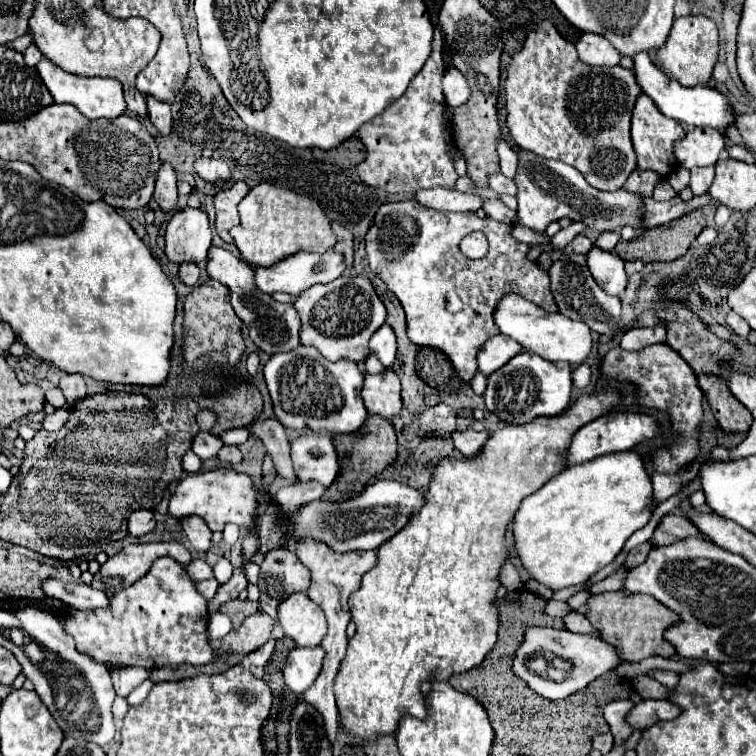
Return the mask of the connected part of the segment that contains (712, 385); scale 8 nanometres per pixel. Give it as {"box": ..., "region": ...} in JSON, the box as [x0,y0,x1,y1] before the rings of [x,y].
{"box":[698,375,754,433],"region":[[[698,375],[698,385],[724,431],[746,433],[754,421],[752,413],[730,393],[726,381],[718,375]]]}

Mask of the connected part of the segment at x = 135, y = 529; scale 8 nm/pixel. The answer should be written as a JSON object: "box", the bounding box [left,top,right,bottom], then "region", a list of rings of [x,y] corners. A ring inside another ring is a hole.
{"box":[128,509,156,537],"region":[[[138,509],[128,519],[128,533],[132,537],[148,535],[150,531],[154,531],[154,527],[156,527],[156,519],[154,519],[154,513],[148,509]]]}

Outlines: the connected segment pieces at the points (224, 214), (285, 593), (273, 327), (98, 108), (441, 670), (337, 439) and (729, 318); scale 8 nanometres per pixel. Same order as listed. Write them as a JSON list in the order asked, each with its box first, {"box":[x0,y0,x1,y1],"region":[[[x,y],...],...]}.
[{"box":[214,181,250,243],"region":[[[236,181],[230,187],[220,189],[214,195],[214,207],[216,207],[216,233],[226,241],[232,243],[230,229],[234,225],[240,225],[238,215],[238,203],[248,195],[250,187],[244,181]]]},{"box":[258,549,310,617],"region":[[[274,549],[264,555],[258,577],[260,607],[264,613],[276,617],[282,599],[290,597],[292,593],[306,593],[308,587],[310,569],[298,561],[296,553],[288,549]]]},{"box":[206,247,300,355],"region":[[[210,247],[206,261],[208,261],[206,273],[230,289],[230,303],[236,315],[248,327],[250,339],[258,345],[260,351],[272,355],[280,351],[292,351],[300,345],[298,337],[300,317],[296,309],[290,303],[276,303],[268,293],[258,293],[258,287],[254,285],[254,269],[248,263],[240,261],[236,255],[232,255],[228,249],[222,247]]]},{"box":[36,59,126,119],"region":[[[42,59],[36,65],[44,85],[52,93],[56,103],[70,103],[74,105],[86,119],[100,119],[108,117],[114,119],[126,111],[126,101],[122,95],[122,85],[118,85],[116,79],[106,79],[106,77],[78,77],[72,73],[62,71],[58,65],[54,65],[50,59]]]},{"box":[334,389,622,741],"region":[[[602,389],[602,391],[596,391],[596,393],[584,393],[574,401],[574,405],[570,405],[558,417],[538,417],[538,419],[534,419],[534,421],[530,421],[526,425],[502,425],[502,427],[498,427],[488,437],[486,445],[482,445],[482,453],[478,453],[480,457],[468,457],[468,459],[466,457],[464,459],[446,457],[434,467],[428,489],[424,491],[426,493],[426,505],[422,505],[422,509],[410,519],[410,525],[406,525],[406,529],[396,533],[390,541],[386,541],[386,545],[382,545],[378,549],[376,567],[372,567],[368,573],[364,573],[362,587],[348,601],[350,611],[352,611],[352,621],[356,623],[356,635],[350,639],[348,653],[342,659],[340,673],[334,679],[334,693],[336,693],[338,711],[340,711],[340,721],[352,735],[358,735],[358,737],[364,737],[364,739],[372,741],[374,737],[378,737],[382,733],[394,733],[398,729],[398,721],[400,721],[402,715],[414,715],[414,717],[424,719],[426,717],[426,703],[424,703],[424,695],[418,689],[422,681],[428,681],[430,677],[436,677],[438,681],[448,681],[450,675],[468,671],[468,669],[482,663],[482,659],[488,655],[488,651],[496,645],[496,639],[498,639],[498,609],[496,609],[494,601],[496,601],[496,591],[500,589],[500,569],[508,559],[506,531],[512,525],[512,519],[514,519],[514,515],[518,511],[520,501],[524,497],[532,495],[534,491],[538,491],[542,485],[546,485],[562,469],[566,469],[566,449],[570,447],[574,431],[580,429],[582,425],[606,415],[608,411],[618,407],[620,401],[622,401],[622,395],[616,389]]]},{"box":[322,415,396,501],"region":[[[368,415],[362,429],[358,429],[354,433],[332,435],[332,441],[334,441],[334,447],[338,453],[340,473],[338,473],[334,485],[330,485],[330,489],[326,489],[326,493],[322,497],[324,501],[342,501],[348,495],[360,493],[362,487],[366,487],[366,483],[370,479],[374,479],[376,473],[386,469],[396,457],[396,431],[388,423],[388,419],[378,417],[378,415]]]},{"box":[726,311,750,339],"region":[[[730,311],[728,315],[726,315],[726,323],[734,329],[734,333],[736,335],[740,335],[742,339],[746,339],[748,337],[748,333],[750,333],[750,327],[748,327],[748,323],[740,317],[740,315],[736,315],[734,311]]]}]

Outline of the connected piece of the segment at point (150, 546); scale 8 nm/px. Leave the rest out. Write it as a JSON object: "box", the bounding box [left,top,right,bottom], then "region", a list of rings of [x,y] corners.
{"box":[92,541,192,597],"region":[[[176,541],[128,545],[100,567],[100,571],[94,575],[92,587],[112,597],[114,593],[144,577],[158,557],[172,557],[182,565],[188,565],[192,561],[190,551]]]}

